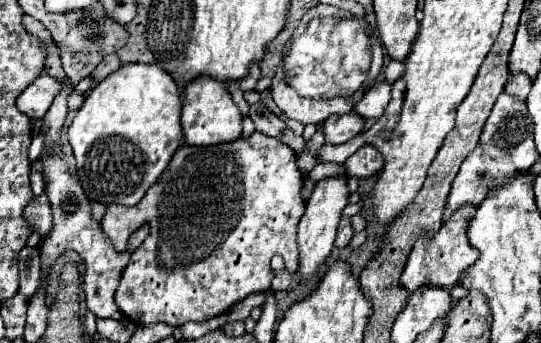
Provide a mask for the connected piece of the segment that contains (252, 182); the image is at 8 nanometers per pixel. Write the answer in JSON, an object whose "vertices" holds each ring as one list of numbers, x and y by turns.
{"vertices":[[258,131,252,135,254,143,252,139,238,137,236,141,212,147,182,145,172,157,168,169,138,205,108,207,102,219,102,229,118,251,126,251,128,239,134,231,142,225,150,227,148,237,132,251,130,263,124,269,116,291,116,305,136,325,162,321,178,327,188,321,208,321,222,315,244,297,270,289,274,279,270,261,274,255,282,255,290,273,296,271,300,253,296,247,296,227,306,209,300,197,304,179,296,167,296,155,288,145]]}

